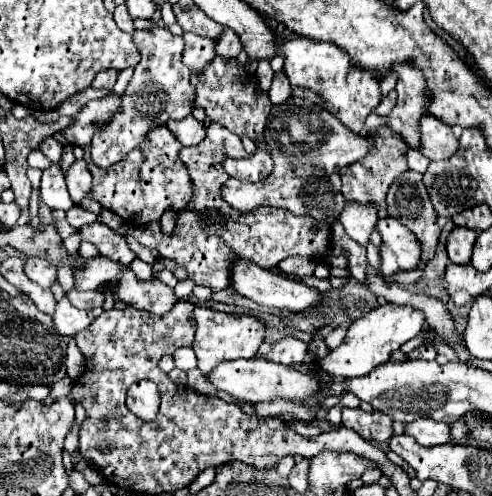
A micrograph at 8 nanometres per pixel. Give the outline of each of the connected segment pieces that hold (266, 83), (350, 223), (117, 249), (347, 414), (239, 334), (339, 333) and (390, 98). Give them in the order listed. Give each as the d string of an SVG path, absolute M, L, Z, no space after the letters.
M266 60L258 62L258 70L256 70L256 80L258 80L258 86L262 88L260 92L268 92L268 90L270 90L272 78L274 78L274 72L272 72L272 68L270 68L270 62L266 62Z
M346 202L338 220L352 240L366 246L366 242L370 242L370 232L378 222L378 206Z
M92 222L82 226L80 234L82 234L82 240L92 242L102 256L108 256L118 264L130 264L136 258L136 254L126 244L126 238L116 234L102 222Z
M360 408L342 410L342 426L358 432L368 442L386 442L392 436L392 418L378 412L362 412Z
M194 308L194 318L196 318L196 338L194 338L194 352L198 356L198 368L204 376L208 376L220 362L224 360L236 360L236 358L250 359L258 352L258 346L264 340L264 324L252 318L250 314L224 314L224 312L214 312L208 308Z
M334 328L334 330L324 338L324 342L326 342L328 348L336 348L336 346L342 344L344 336L346 336L346 330L344 330L344 328Z
M392 90L388 96L384 96L382 98L382 102L374 108L374 114L378 114L378 116L388 116L388 112L394 108L394 102L396 102L396 92Z

